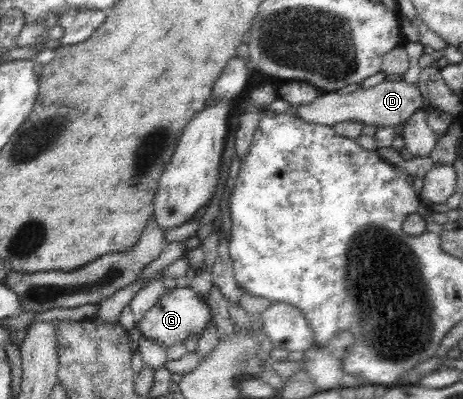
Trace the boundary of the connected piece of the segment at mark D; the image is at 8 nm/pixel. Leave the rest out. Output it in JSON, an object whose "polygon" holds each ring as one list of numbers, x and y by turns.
{"polygon":[[383,80,373,88,359,88,352,94,337,94,336,91,323,92,322,95,306,105,291,109,294,116,302,118,305,122,313,124,326,124,332,126,339,122,361,122,375,127,394,127,404,123,415,110,423,106,424,97,420,92,418,83]]}

